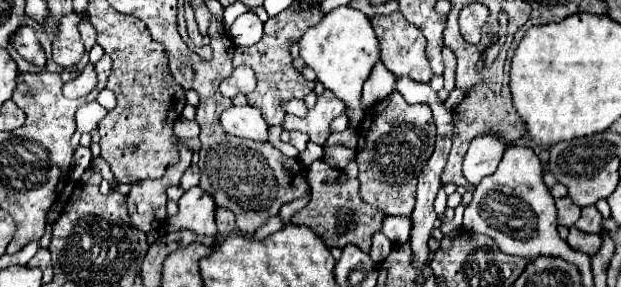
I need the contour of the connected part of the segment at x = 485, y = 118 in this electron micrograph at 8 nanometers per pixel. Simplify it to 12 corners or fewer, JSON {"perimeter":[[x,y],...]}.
{"perimeter":[[508,81],[496,95],[474,85],[454,109],[452,151],[442,183],[474,187],[462,175],[470,141],[496,129],[526,135]]}

